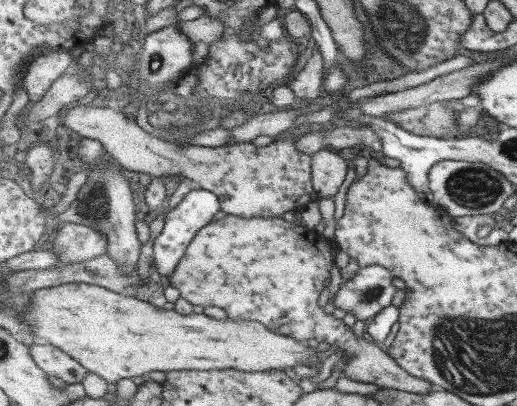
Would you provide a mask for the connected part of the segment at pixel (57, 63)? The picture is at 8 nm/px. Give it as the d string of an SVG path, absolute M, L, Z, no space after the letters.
M66 51L40 54L29 66L25 89L32 102L37 103L50 87L70 70L74 57Z

